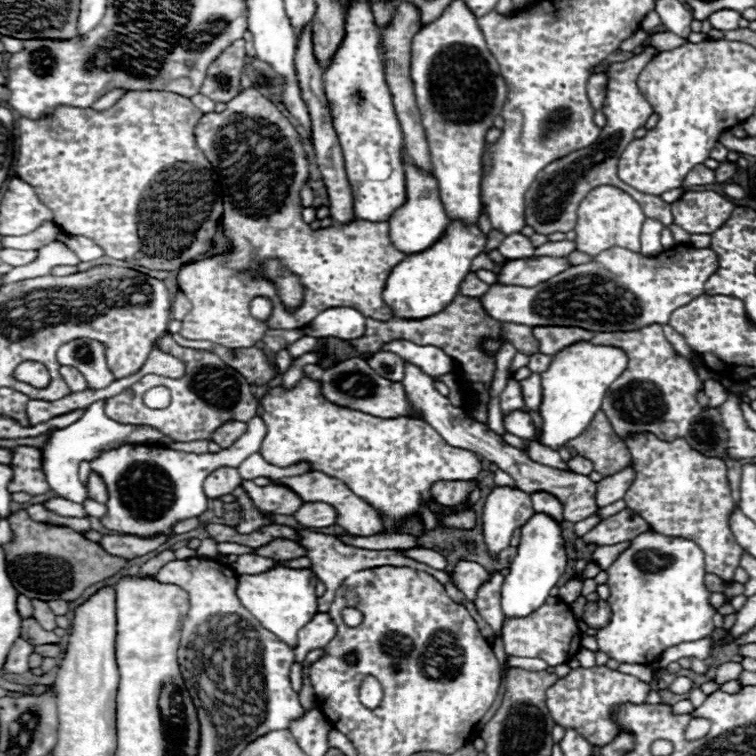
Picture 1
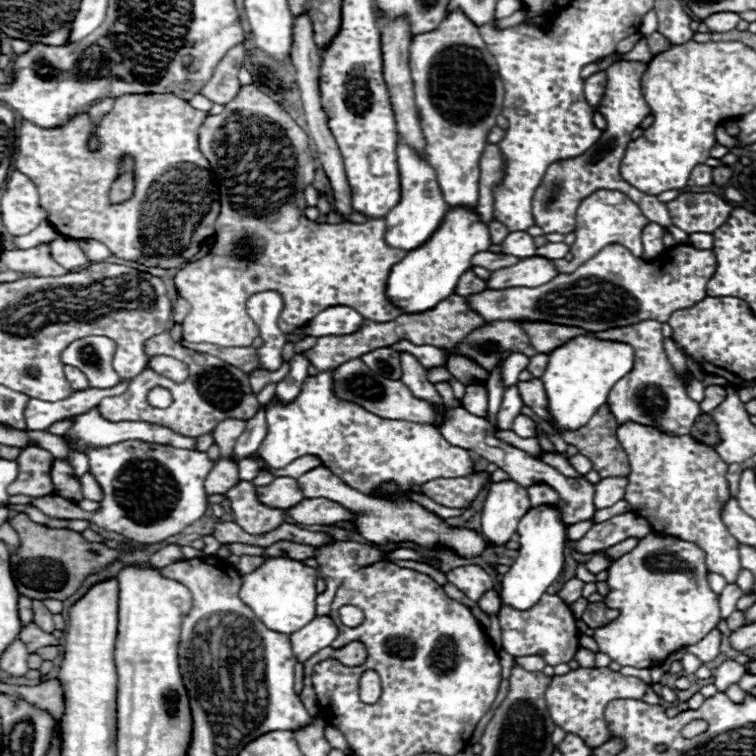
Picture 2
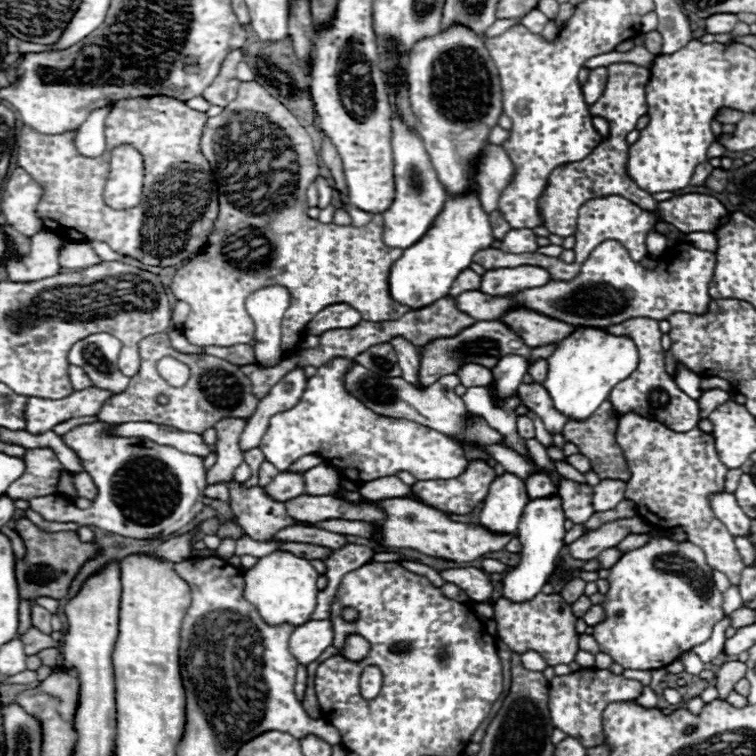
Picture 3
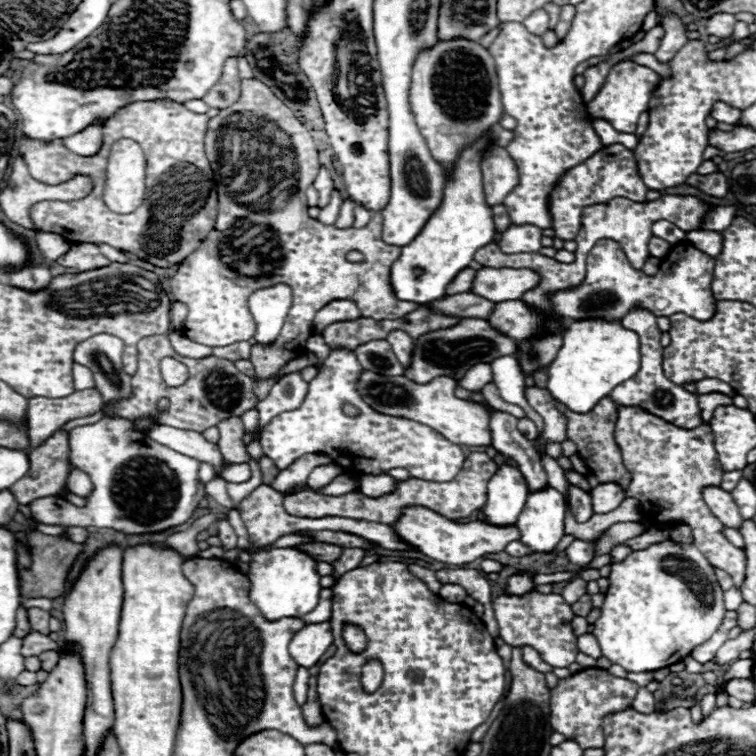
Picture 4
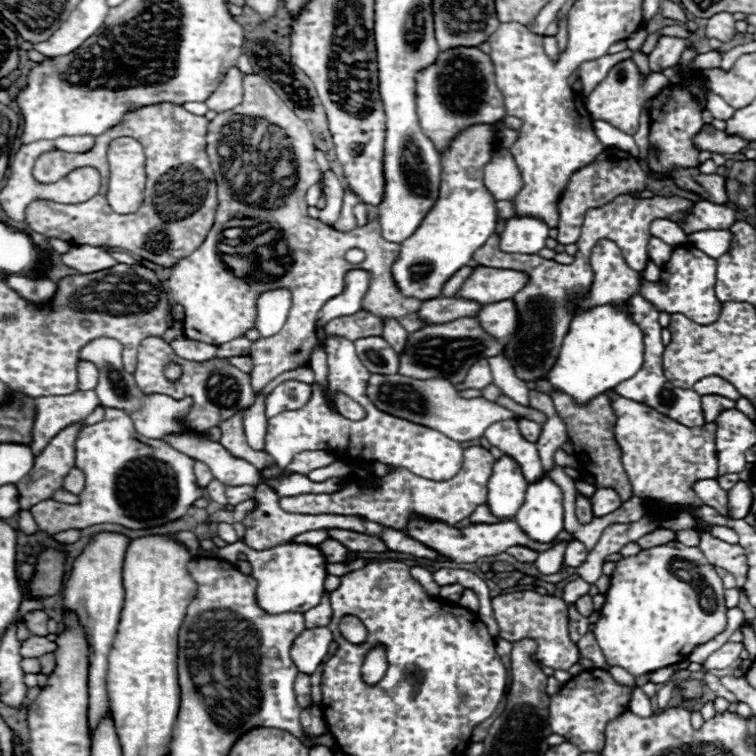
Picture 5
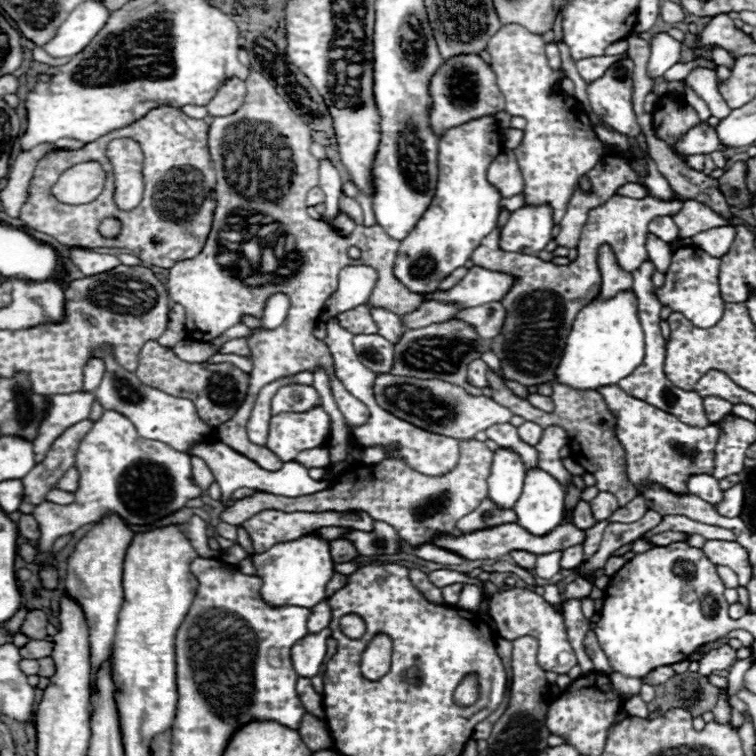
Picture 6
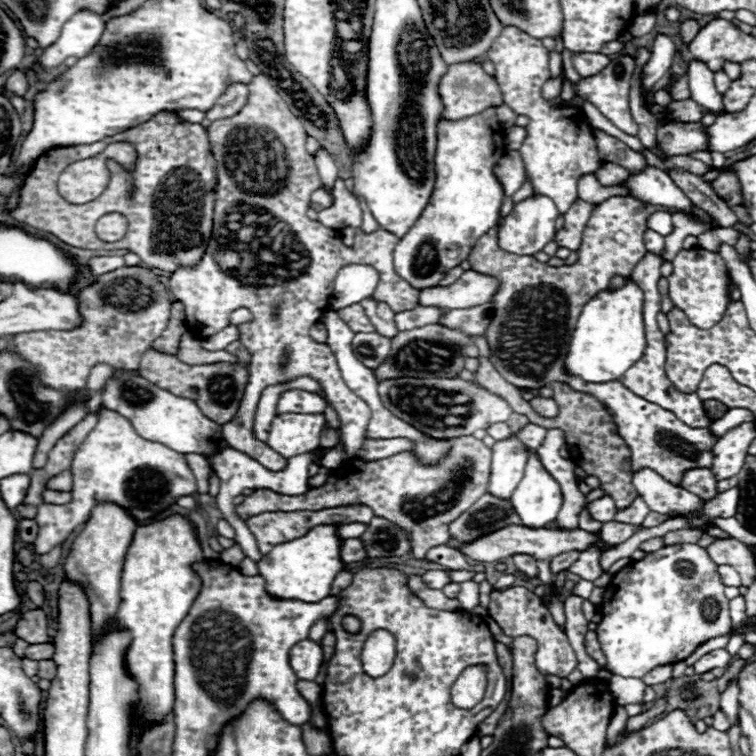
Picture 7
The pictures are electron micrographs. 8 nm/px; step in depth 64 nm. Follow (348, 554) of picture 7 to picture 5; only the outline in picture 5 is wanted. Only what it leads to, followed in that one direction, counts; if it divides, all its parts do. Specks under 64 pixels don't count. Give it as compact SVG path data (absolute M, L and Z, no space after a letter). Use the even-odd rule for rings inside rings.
M324 540L322 544L318 544L318 550L324 554L326 562L342 562L346 554L350 552L346 546L342 546L340 542L332 542L332 540Z

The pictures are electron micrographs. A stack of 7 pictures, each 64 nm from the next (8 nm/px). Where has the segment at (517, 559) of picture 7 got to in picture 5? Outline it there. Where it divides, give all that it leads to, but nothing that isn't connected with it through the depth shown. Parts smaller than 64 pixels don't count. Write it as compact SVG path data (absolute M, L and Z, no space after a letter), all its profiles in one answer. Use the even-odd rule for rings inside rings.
M510 546L506 552L510 556L514 556L516 560L520 560L520 562L534 562L538 558L538 552L536 550L530 550L526 546Z

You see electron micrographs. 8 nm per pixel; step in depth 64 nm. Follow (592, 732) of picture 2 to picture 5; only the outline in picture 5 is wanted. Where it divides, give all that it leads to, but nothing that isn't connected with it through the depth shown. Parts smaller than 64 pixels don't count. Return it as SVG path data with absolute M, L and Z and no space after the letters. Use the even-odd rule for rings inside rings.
M590 668L568 680L550 700L550 728L554 734L564 736L582 752L600 752L604 748L606 722L628 710L634 688L618 684L606 670Z

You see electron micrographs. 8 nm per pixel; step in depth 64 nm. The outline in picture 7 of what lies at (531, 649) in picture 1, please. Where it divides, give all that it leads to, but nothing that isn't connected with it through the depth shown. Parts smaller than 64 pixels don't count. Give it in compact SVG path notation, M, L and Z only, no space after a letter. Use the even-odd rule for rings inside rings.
M512 586L506 590L494 590L490 594L490 606L488 606L488 614L496 620L496 624L502 628L502 632L510 638L518 638L518 636L532 636L538 642L538 650L536 650L536 668L542 674L556 674L560 678L568 676L576 666L576 654L566 638L566 632L554 622L552 614L548 612L548 608L542 604L540 596L536 596L534 592L522 588L522 586Z

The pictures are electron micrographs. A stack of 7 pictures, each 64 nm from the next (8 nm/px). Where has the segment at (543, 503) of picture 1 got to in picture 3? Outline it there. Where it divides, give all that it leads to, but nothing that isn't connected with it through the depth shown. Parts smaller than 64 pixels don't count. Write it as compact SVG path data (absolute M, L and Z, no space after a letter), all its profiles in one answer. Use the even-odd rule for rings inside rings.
M542 472L540 474L532 474L532 478L528 478L526 490L528 490L530 498L550 498L550 496L556 494L556 486Z

